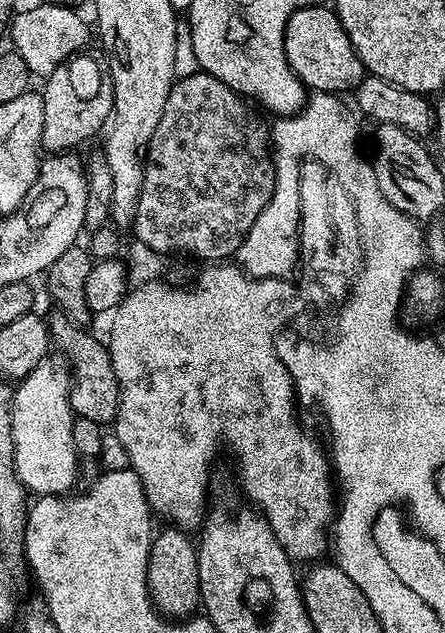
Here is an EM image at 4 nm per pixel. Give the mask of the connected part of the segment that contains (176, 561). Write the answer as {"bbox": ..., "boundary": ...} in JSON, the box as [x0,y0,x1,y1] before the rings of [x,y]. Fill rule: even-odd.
{"bbox":[146,525,200,617],"boundary":[[[166,525],[162,532],[150,541],[146,584],[150,590],[150,601],[159,612],[170,617],[186,617],[200,607],[200,565],[195,540],[189,539],[183,528]]]}

